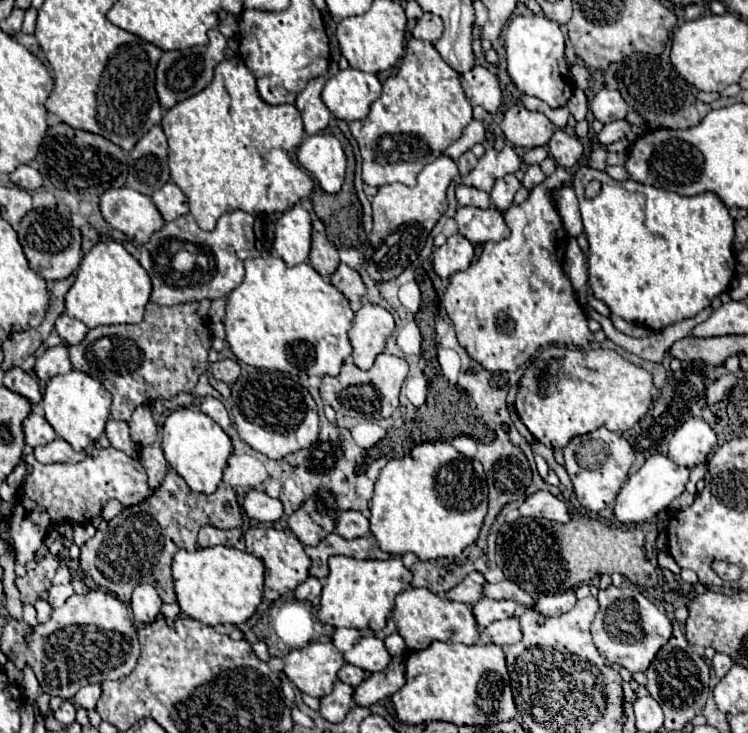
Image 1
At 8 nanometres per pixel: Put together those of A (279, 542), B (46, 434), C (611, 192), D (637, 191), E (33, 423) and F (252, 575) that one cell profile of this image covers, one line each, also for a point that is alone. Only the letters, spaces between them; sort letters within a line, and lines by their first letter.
A
B E
C D
F

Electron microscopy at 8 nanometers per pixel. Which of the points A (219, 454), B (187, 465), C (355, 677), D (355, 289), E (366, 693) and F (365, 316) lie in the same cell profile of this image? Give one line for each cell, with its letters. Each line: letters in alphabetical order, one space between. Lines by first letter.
A B
C
D
E
F

